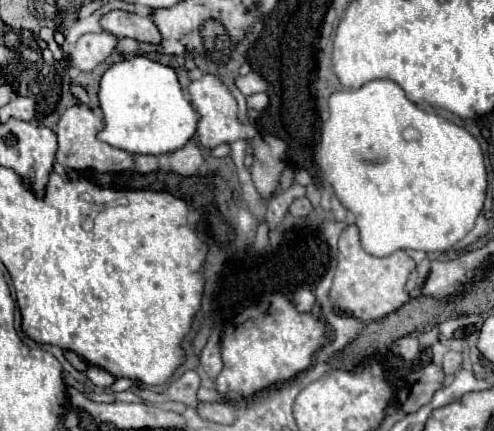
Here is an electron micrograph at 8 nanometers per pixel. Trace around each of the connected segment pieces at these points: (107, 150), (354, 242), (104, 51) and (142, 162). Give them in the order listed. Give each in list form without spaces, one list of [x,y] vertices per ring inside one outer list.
[[[71,105],[69,109],[65,109],[65,113],[57,123],[57,141],[59,141],[57,161],[71,169],[93,169],[97,173],[107,173],[107,171],[115,173],[115,171],[131,169],[133,155],[99,141],[97,131],[101,129],[103,129],[103,117],[99,111],[89,109],[87,105]]]
[[[347,225],[339,239],[339,265],[329,297],[341,311],[349,313],[351,317],[363,323],[379,321],[395,313],[409,301],[407,281],[413,269],[415,269],[415,261],[405,251],[395,251],[385,259],[369,255],[361,247],[357,225]]]
[[[107,31],[87,33],[73,45],[73,51],[69,53],[69,59],[73,61],[73,65],[77,69],[91,71],[111,55],[115,45],[117,45],[117,37],[109,35]]]
[[[137,155],[134,169],[139,173],[150,173],[159,170],[158,157],[153,155]]]

